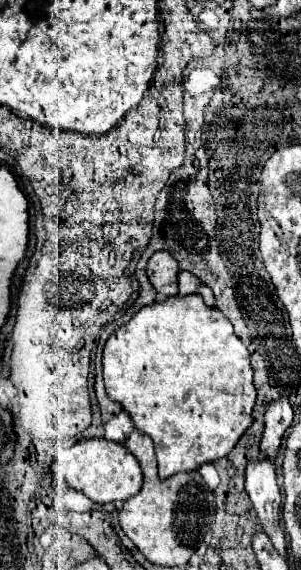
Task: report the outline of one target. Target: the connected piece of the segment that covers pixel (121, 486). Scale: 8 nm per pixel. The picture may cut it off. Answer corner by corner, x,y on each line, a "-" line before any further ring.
87,439
71,445
69,449
61,451
51,465
53,479
65,479
65,483
87,495
95,503
115,503
115,501
127,501
129,497
137,495
141,489
141,465
139,461
129,453
129,449
121,443
105,441
105,439

